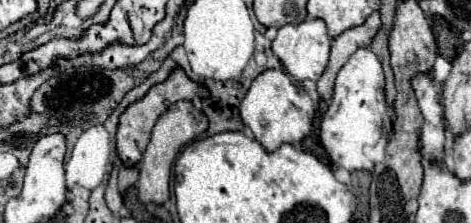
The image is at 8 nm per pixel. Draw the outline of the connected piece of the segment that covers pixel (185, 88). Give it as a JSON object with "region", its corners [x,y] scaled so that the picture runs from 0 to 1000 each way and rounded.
{"region":[[[376,305],[376,314],[367,314],[367,332],[363,332],[346,377],[325,386],[299,457],[278,466],[278,475],[261,502],[261,520],[257,520],[257,538],[253,538],[253,574],[248,574],[248,691],[253,691],[257,726],[261,726],[265,744],[291,744],[295,717],[299,717],[299,700],[304,700],[304,682],[308,682],[308,655],[316,646],[321,583],[325,583],[333,529],[338,529],[342,511],[350,511],[355,484],[359,484],[355,466],[372,466],[372,457],[380,457],[380,448],[410,448],[414,430],[439,439],[439,430],[444,430],[444,404],[431,395],[427,377],[418,377],[418,368],[406,368],[406,359],[393,341],[393,323],[389,323],[384,305]]]}

